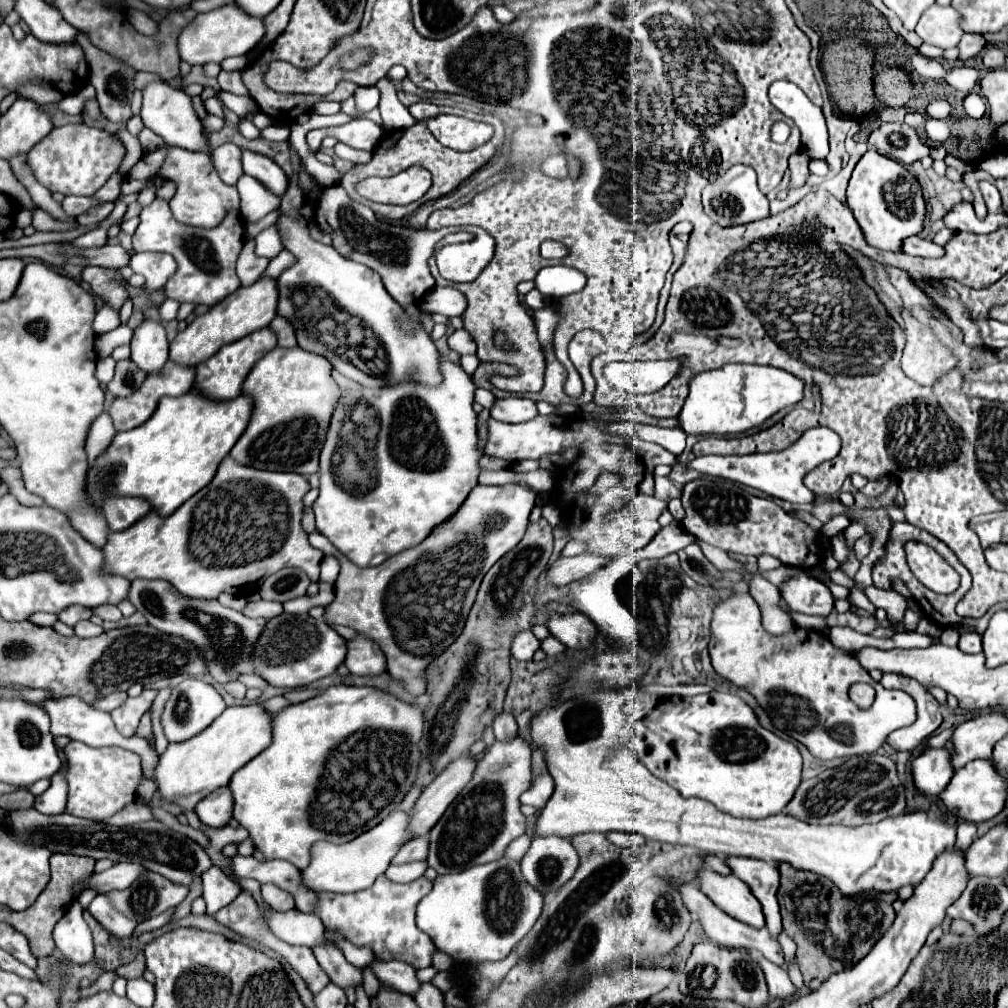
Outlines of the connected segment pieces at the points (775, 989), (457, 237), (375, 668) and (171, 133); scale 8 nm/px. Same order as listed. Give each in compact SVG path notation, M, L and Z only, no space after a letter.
M759 957L759 965L763 967L765 971L765 979L767 979L767 985L769 985L769 993L773 999L791 999L795 993L797 993L797 987L791 983L787 971L771 961L767 961L765 957Z
M457 232L447 235L444 239L442 239L438 244L436 248L441 248L447 244L453 244L453 243L461 243L465 241L469 241L473 238L473 236L470 233L467 232Z
M359 635L347 643L345 665L353 675L379 675L387 671L387 663L379 645L373 645L367 637Z
M151 81L143 87L143 107L141 107L141 117L145 127L155 131L165 139L167 145L173 147L183 147L189 151L207 151L207 139L203 135L203 125L197 119L191 97L185 95L181 89L173 89L171 85L163 81Z

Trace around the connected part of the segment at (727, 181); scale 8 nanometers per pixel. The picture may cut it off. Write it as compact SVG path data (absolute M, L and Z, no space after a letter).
M733 165L723 177L707 185L703 189L703 209L721 227L745 225L745 223L761 221L767 215L771 215L769 201L757 187L757 175L747 165Z

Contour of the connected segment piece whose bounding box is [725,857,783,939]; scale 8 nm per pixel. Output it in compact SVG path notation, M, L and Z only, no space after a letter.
M727 857L725 859L731 873L739 879L743 879L753 895L763 905L765 913L765 927L769 929L771 937L777 939L781 929L781 915L779 915L779 903L777 903L777 887L779 887L779 871L775 865L761 861L761 859L749 859L749 857Z

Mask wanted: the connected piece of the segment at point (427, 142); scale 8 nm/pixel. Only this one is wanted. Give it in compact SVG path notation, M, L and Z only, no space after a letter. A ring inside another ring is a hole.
M417 103L417 105L409 107L409 111L411 111L413 117L417 119L417 123L415 123L413 127L409 127L409 129L405 129L405 131L399 131L397 137L395 137L395 133L387 133L387 135L381 139L381 143L379 143L379 147L375 149L375 153L373 153L373 157L371 157L369 163L365 163L365 165L355 165L351 171L347 171L347 173L341 177L341 187L349 193L351 199L355 199L355 201L359 201L359 203L363 203L363 205L369 205L377 215L387 217L387 219L403 219L403 217L411 215L411 213L413 213L419 205L423 205L425 201L433 201L433 199L439 199L439 197L451 193L451 191L457 189L460 183L463 183L467 177L471 177L477 169L481 169L481 167L495 155L497 147L501 147L503 141L505 141L503 123L501 123L497 117L471 115L471 113L461 111L461 109L447 109L447 107L437 107L437 105L429 105L429 103ZM439 113L451 113L451 115L461 115L461 117L467 117L467 119L475 119L475 121L489 123L489 125L493 125L495 133L493 133L493 137L489 139L489 143L481 145L479 149L467 151L467 153L459 153L459 151L447 149L447 147L443 147L443 145L433 137L433 133L431 133L431 131L427 129L427 125L425 125L425 119L427 119L427 117L435 117L435 115L439 115ZM411 165L421 165L421 167L425 167L427 171L431 171L431 175L433 175L433 187L421 197L419 203L405 205L405 207L381 205L381 203L373 203L373 201L369 201L369 199L361 197L361 195L357 193L357 189L355 189L355 185L357 185L359 181L367 179L367 177L391 177L392 175L401 173L401 171L405 171L405 169L409 169Z

